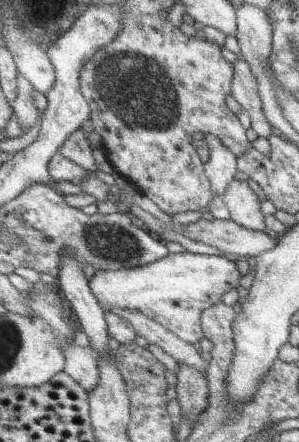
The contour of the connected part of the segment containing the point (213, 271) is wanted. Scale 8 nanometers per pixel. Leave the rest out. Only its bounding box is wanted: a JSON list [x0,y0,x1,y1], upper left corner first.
[88,252,239,346]

